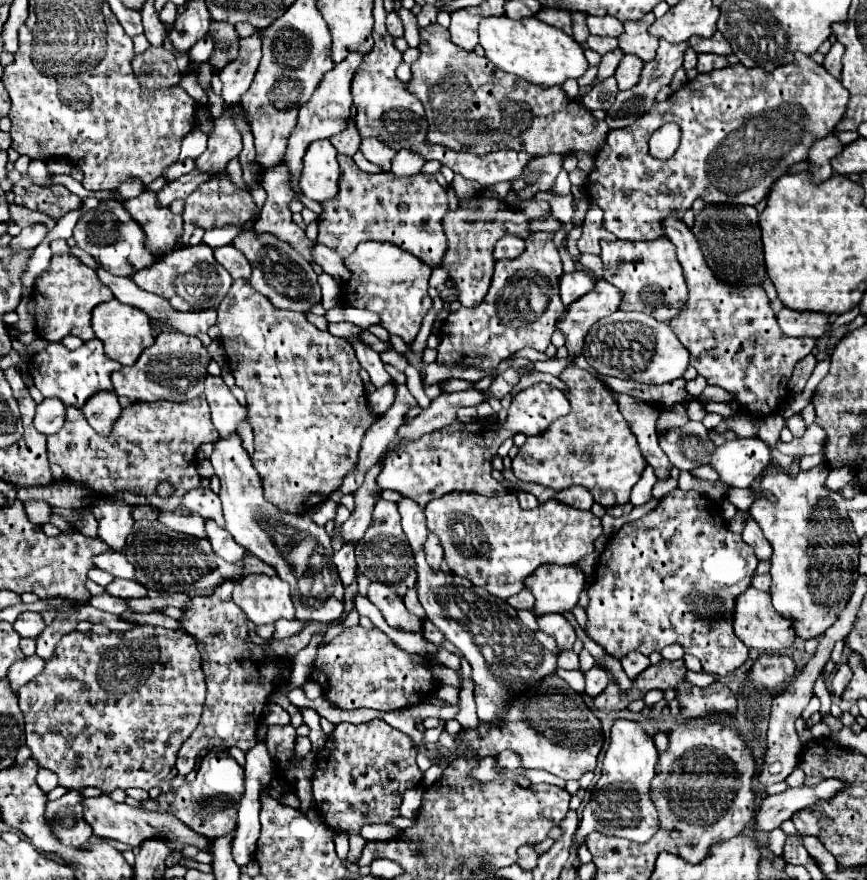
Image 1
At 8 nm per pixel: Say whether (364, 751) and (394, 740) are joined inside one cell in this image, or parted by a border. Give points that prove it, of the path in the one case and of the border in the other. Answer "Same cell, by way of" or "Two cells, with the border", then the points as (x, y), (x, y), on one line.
Same cell, by way of (376, 741)

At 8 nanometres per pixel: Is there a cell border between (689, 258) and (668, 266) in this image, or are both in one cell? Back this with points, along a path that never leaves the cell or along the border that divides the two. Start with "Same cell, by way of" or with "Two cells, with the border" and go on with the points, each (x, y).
Two cells, with the border (664, 236), (668, 237), (676, 246), (677, 258), (682, 266), (689, 289), (686, 305), (678, 313), (678, 316), (670, 321), (670, 324)

